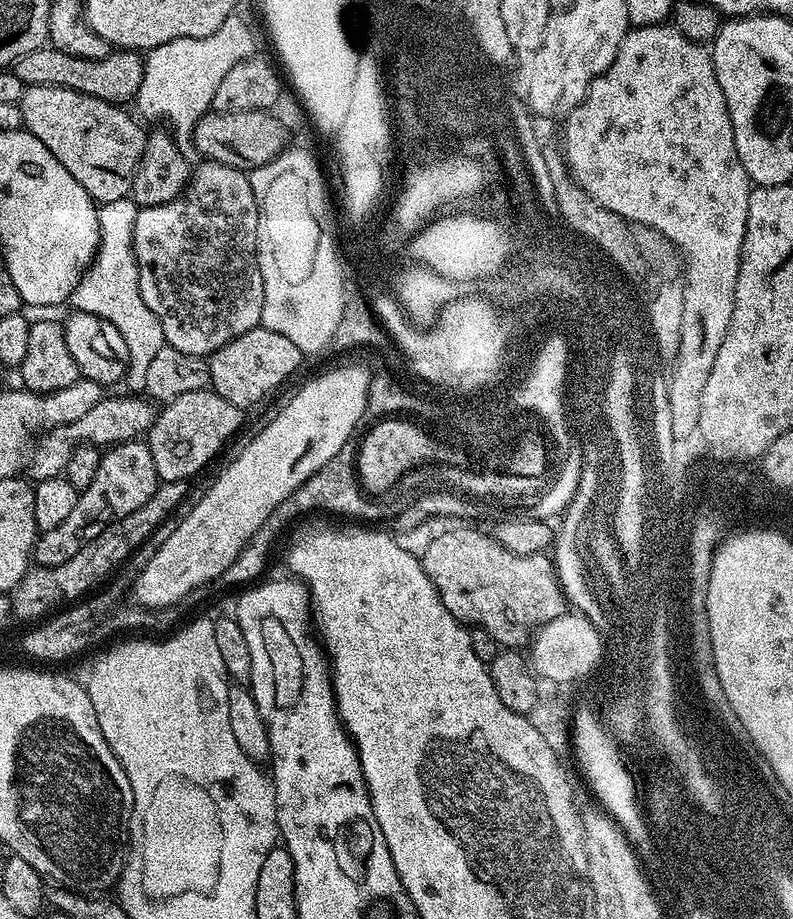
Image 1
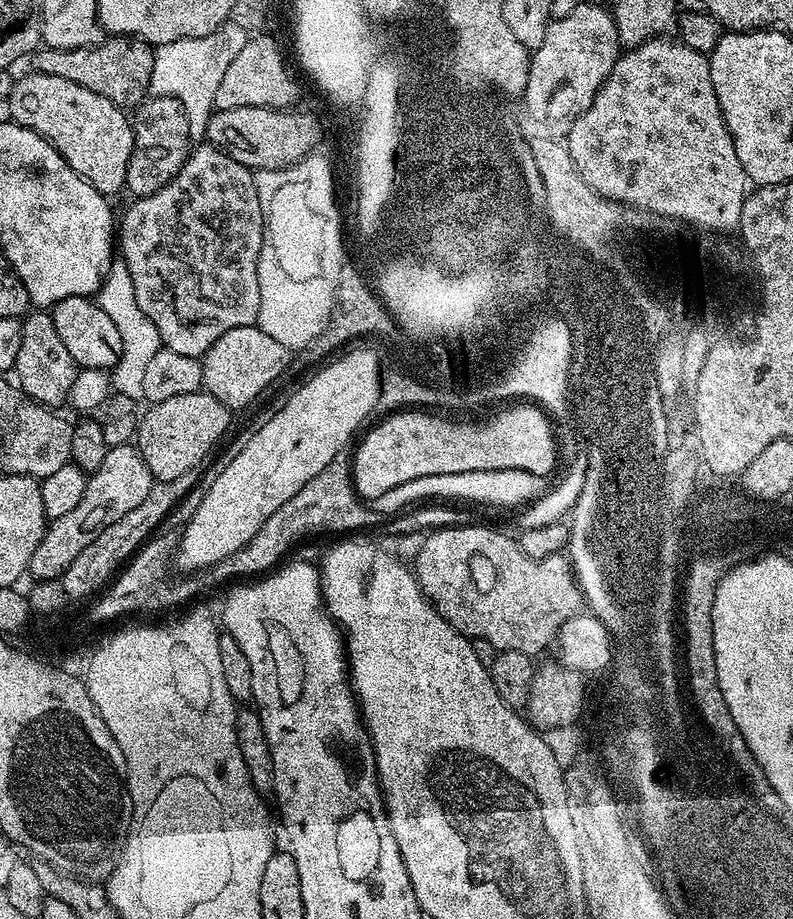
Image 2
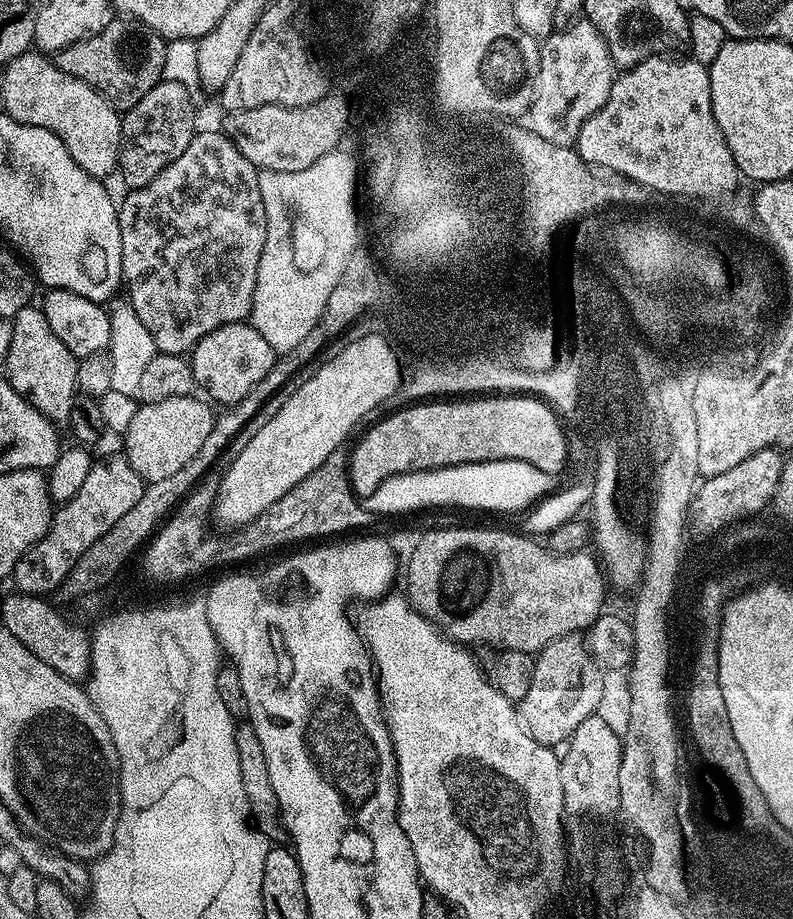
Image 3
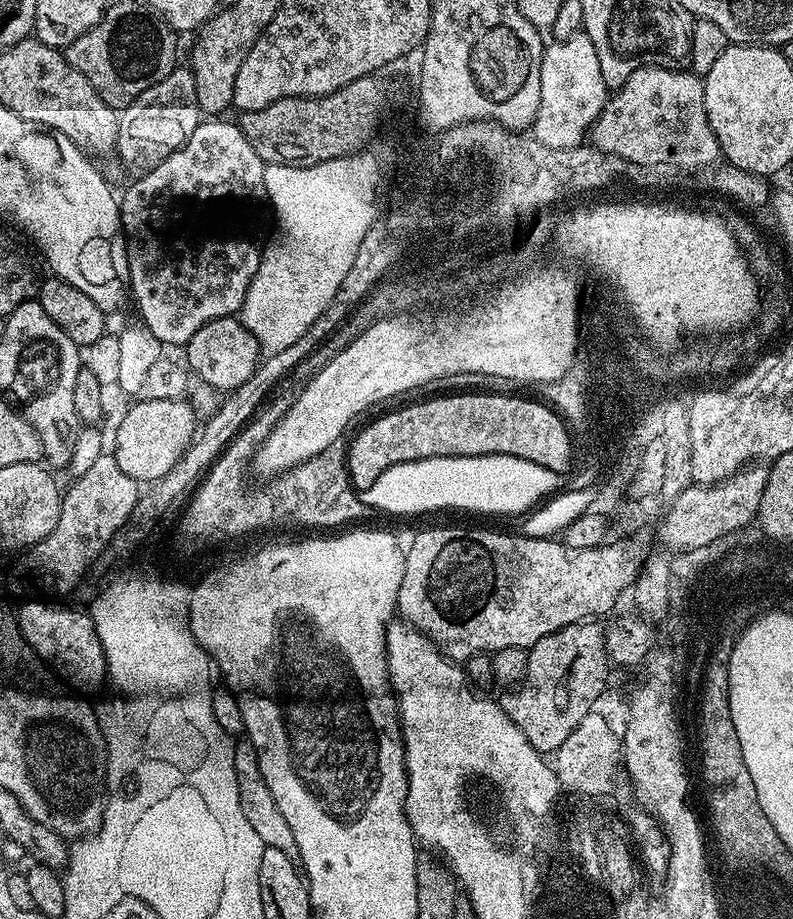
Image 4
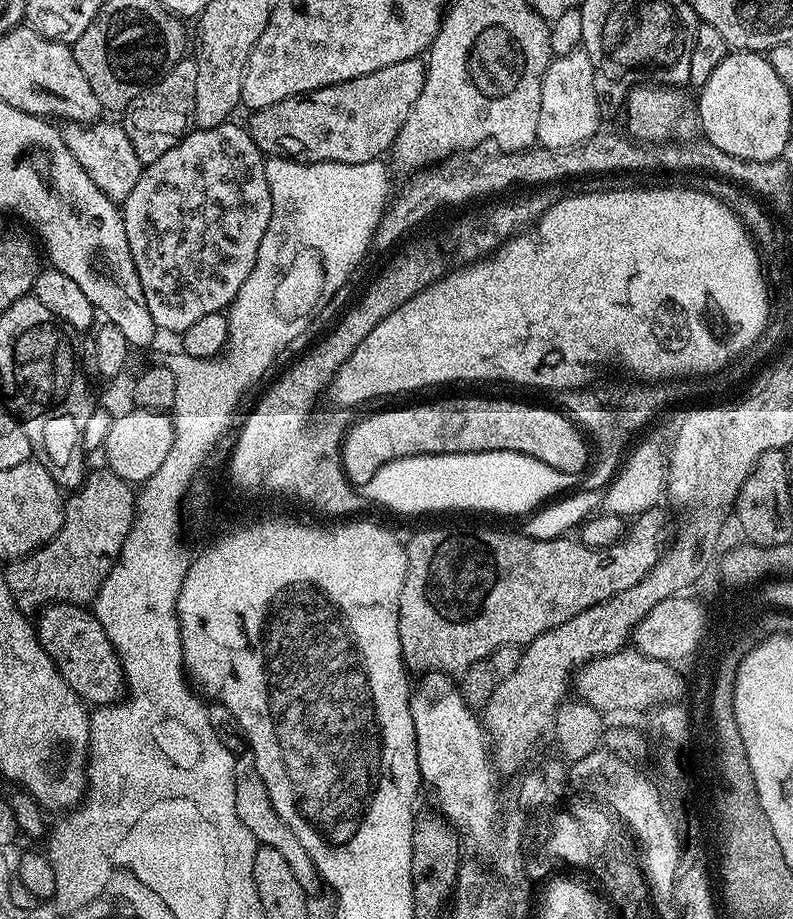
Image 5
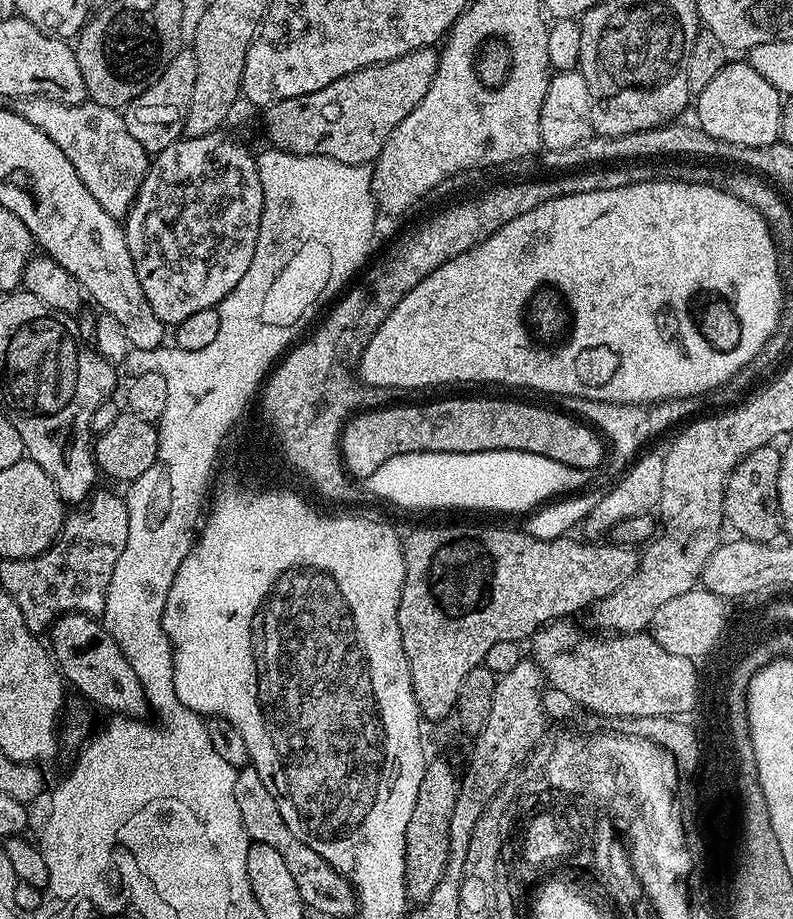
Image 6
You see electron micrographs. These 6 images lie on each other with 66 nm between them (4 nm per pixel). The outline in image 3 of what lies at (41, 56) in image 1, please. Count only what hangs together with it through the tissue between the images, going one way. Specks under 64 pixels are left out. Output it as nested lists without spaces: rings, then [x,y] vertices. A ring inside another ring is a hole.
[[[112,18],[98,34],[66,46],[55,53],[58,67],[66,74],[86,82],[113,108],[127,110],[142,99],[164,75],[168,45],[163,36],[152,32],[139,20]]]

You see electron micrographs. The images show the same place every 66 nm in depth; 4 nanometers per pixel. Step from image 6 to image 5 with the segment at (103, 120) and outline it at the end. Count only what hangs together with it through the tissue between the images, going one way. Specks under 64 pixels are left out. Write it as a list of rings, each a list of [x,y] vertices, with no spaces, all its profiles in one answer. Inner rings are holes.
[[[96,122],[91,124],[65,123],[62,128],[62,135],[66,146],[70,146],[70,154],[78,158],[78,166],[90,174],[94,186],[106,194],[106,198],[123,202],[134,190],[134,182],[138,182],[142,171],[140,159],[134,154],[134,148],[130,138],[124,133],[119,123],[104,124]]]

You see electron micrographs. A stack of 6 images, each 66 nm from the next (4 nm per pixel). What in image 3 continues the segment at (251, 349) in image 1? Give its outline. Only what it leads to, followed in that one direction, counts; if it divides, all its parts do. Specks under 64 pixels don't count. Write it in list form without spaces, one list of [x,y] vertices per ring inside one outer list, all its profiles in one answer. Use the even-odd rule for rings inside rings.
[[[241,322],[218,326],[218,330],[210,330],[210,334],[202,337],[191,350],[190,363],[196,379],[196,388],[200,390],[205,388],[208,391],[207,399],[217,405],[220,403],[220,406],[227,406],[238,402],[242,398],[246,398],[246,394],[250,394],[250,390],[254,386],[258,386],[258,382],[262,382],[262,378],[266,378],[266,374],[270,374],[277,355],[270,346],[270,342],[266,338],[262,338],[262,334],[258,334],[258,330],[253,328],[251,323]]]

